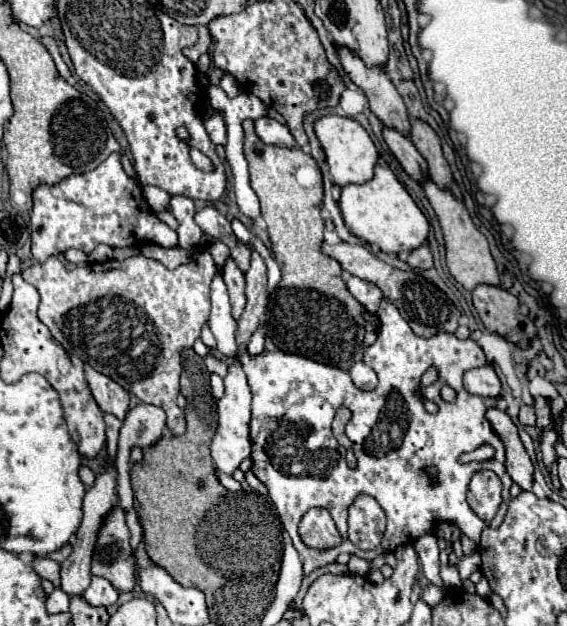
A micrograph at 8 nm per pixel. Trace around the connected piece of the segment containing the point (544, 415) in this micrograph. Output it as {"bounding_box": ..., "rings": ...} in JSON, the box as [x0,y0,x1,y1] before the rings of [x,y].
{"bounding_box":[534,398,550,430],"rings":[[[536,398],[534,400],[534,410],[536,410],[536,426],[540,430],[548,430],[550,426],[550,408],[546,404],[546,398]]]}

